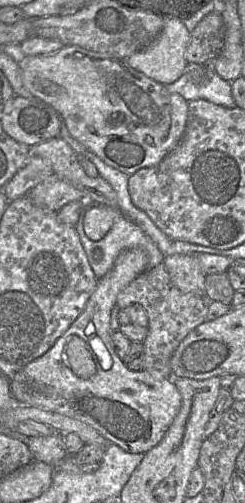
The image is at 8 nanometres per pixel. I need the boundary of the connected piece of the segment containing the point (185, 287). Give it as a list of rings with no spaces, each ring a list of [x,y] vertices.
[[[174,254],[166,256],[164,265],[171,282],[183,293],[205,295],[205,273],[195,255]]]

